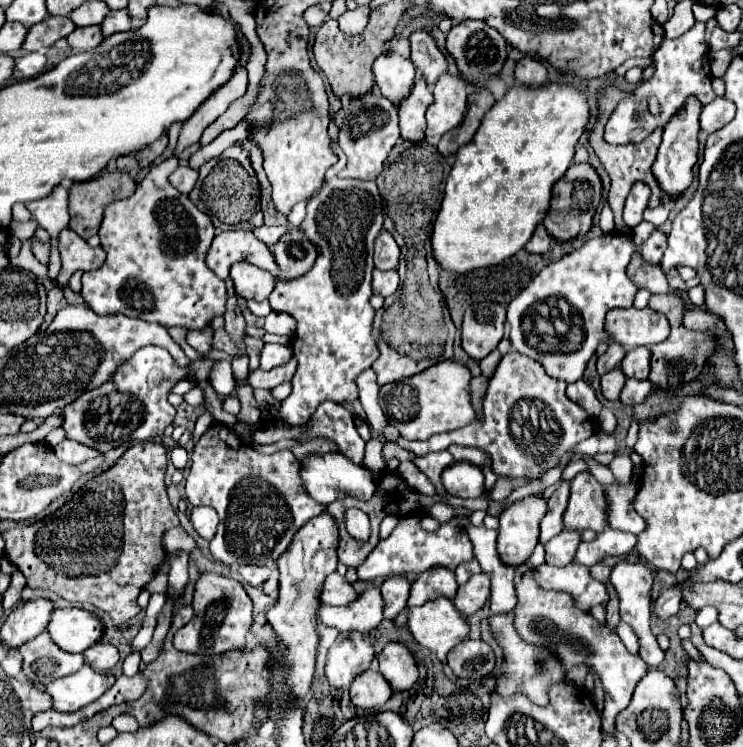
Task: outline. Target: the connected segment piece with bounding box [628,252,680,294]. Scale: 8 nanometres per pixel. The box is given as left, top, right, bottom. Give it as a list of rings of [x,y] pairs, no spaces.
[[[638,254],[632,256],[632,262],[628,264],[628,278],[638,286],[638,288],[648,288],[650,292],[656,290],[656,292],[670,292],[670,294],[680,294],[678,290],[670,288],[668,282],[666,282],[666,276],[660,268],[660,264],[652,264],[648,260],[644,260]]]

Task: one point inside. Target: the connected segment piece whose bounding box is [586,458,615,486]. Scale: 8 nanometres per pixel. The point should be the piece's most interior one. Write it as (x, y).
(603, 474)

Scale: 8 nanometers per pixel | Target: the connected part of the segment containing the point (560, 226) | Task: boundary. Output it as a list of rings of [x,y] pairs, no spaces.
[[[572,164],[570,170],[554,184],[552,188],[552,200],[550,210],[544,218],[544,226],[548,234],[556,240],[574,240],[578,236],[584,236],[592,228],[592,216],[596,212],[596,206],[602,196],[602,184],[598,174],[592,170],[590,164]]]

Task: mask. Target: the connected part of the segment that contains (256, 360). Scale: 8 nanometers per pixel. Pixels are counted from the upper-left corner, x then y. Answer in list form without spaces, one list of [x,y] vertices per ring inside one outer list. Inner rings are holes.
[[[246,336],[246,354],[250,358],[250,372],[254,372],[258,368],[258,364],[260,364],[260,350],[262,350],[262,346],[264,346],[262,338]]]

